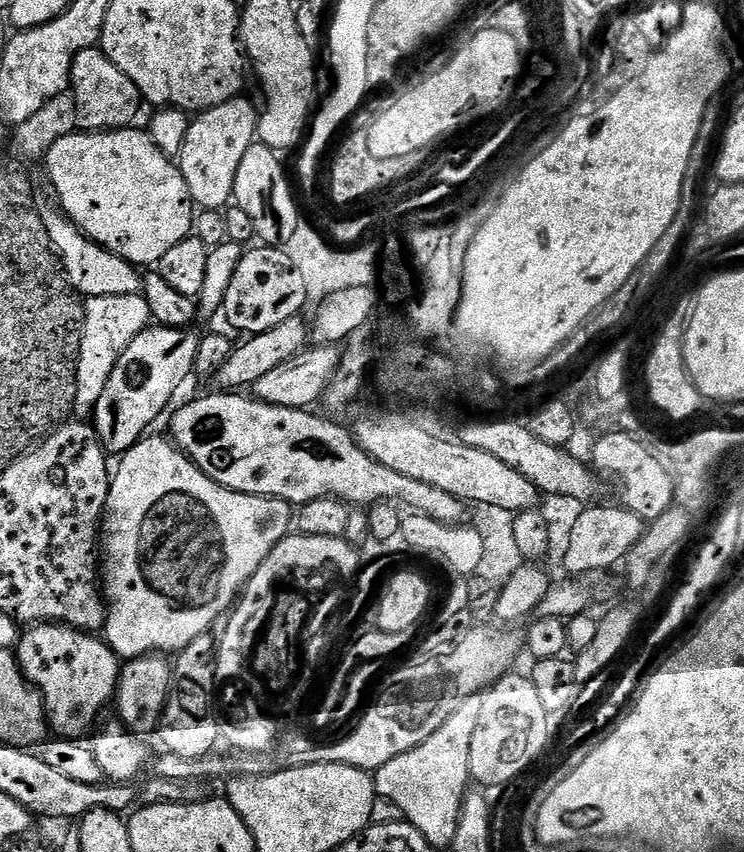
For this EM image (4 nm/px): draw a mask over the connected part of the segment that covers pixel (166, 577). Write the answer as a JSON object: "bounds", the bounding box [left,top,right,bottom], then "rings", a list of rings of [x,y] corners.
{"bounds":[102,435,294,660],"rings":[[[145,435],[130,451],[119,457],[120,465],[117,468],[115,465],[110,476],[102,517],[102,595],[106,605],[102,636],[117,656],[128,660],[149,654],[176,654],[194,638],[205,635],[209,631],[208,627],[216,619],[219,621],[235,605],[240,593],[244,591],[244,583],[251,578],[254,570],[258,570],[258,566],[262,566],[266,554],[274,550],[279,540],[289,535],[294,520],[293,505],[284,500],[273,500],[271,496],[255,496],[230,490],[210,479],[167,435],[152,435]]]}

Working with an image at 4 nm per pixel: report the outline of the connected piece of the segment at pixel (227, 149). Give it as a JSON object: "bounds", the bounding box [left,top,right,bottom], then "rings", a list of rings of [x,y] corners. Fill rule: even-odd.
{"bounds":[178,94,258,210],"rings":[[[241,94],[233,100],[227,100],[218,106],[208,108],[189,123],[186,138],[182,142],[182,150],[178,157],[178,167],[182,178],[186,178],[186,190],[190,190],[190,198],[197,209],[223,210],[229,207],[230,201],[233,199],[232,191],[234,190],[234,178],[238,178],[238,166],[242,162],[246,150],[250,150],[250,146],[257,143],[258,140],[258,108],[256,104],[252,105],[246,96]]]}

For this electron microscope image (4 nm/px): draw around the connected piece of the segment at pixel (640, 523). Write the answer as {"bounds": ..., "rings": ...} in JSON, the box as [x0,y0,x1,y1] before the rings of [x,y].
{"bounds":[563,506,646,576],"rings":[[[596,506],[585,507],[584,513],[579,515],[578,522],[571,531],[570,538],[563,541],[564,548],[564,568],[565,573],[572,576],[586,576],[589,572],[604,572],[621,563],[627,557],[628,551],[644,536],[646,522],[642,518],[638,518],[638,514],[634,514],[628,508],[623,506],[615,506],[616,508],[592,508]]]}

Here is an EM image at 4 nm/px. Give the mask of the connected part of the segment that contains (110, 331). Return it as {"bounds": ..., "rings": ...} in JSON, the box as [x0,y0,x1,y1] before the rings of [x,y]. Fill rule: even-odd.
{"bounds":[74,294,152,418],"rings":[[[143,294],[90,296],[84,300],[84,331],[80,333],[80,357],[76,360],[78,394],[74,412],[77,417],[88,418],[93,415],[93,406],[98,402],[102,390],[106,390],[114,362],[118,362],[122,350],[134,342],[136,335],[152,323],[150,306],[146,306]]]}

